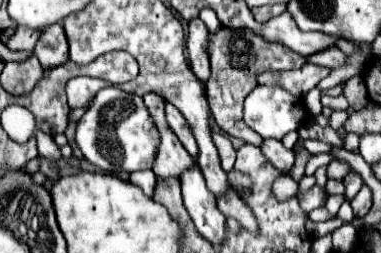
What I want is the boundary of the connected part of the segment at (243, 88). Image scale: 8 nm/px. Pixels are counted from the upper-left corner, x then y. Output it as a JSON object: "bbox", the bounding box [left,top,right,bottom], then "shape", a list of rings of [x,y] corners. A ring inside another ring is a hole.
{"bbox":[205,27,305,147],"shape":[[[221,27],[215,35],[209,35],[209,61],[211,61],[211,77],[205,85],[211,113],[217,125],[231,137],[241,137],[243,141],[259,147],[263,138],[255,131],[247,129],[243,123],[243,99],[257,87],[255,75],[263,71],[279,71],[279,69],[299,69],[305,65],[305,57],[297,55],[291,49],[245,49],[245,33],[229,31]]]}

